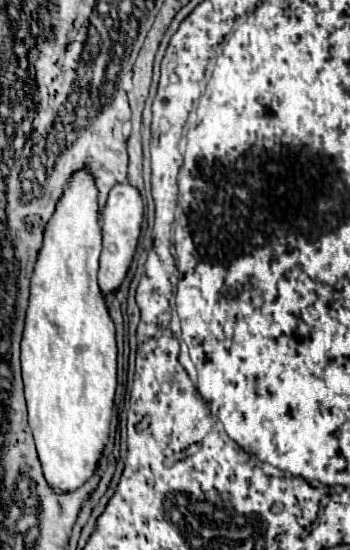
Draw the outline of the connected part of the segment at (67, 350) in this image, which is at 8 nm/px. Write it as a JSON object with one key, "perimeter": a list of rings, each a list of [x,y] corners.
{"perimeter":[[[85,170],[75,172],[45,230],[43,250],[39,252],[31,278],[31,298],[21,342],[21,366],[25,400],[29,408],[29,426],[35,438],[43,476],[55,494],[75,492],[93,476],[109,440],[113,414],[117,386],[117,344],[115,326],[97,284],[101,254],[101,222],[97,210],[97,190],[93,178]]]}

